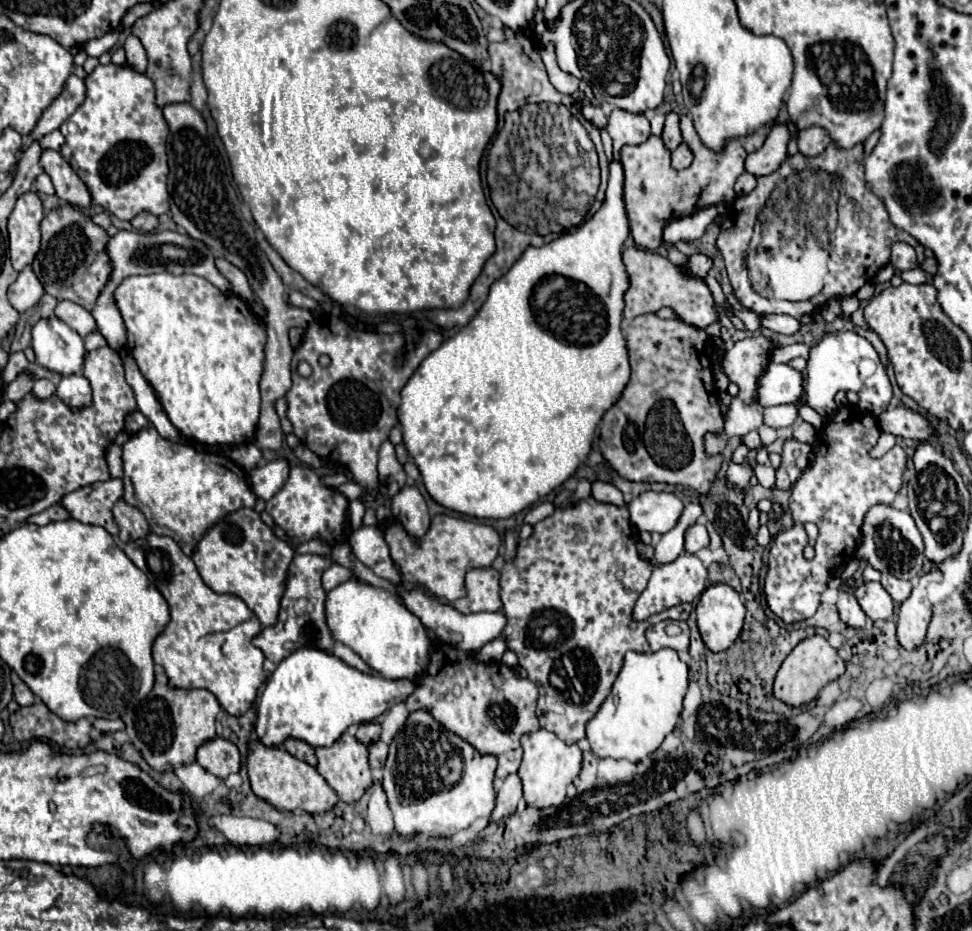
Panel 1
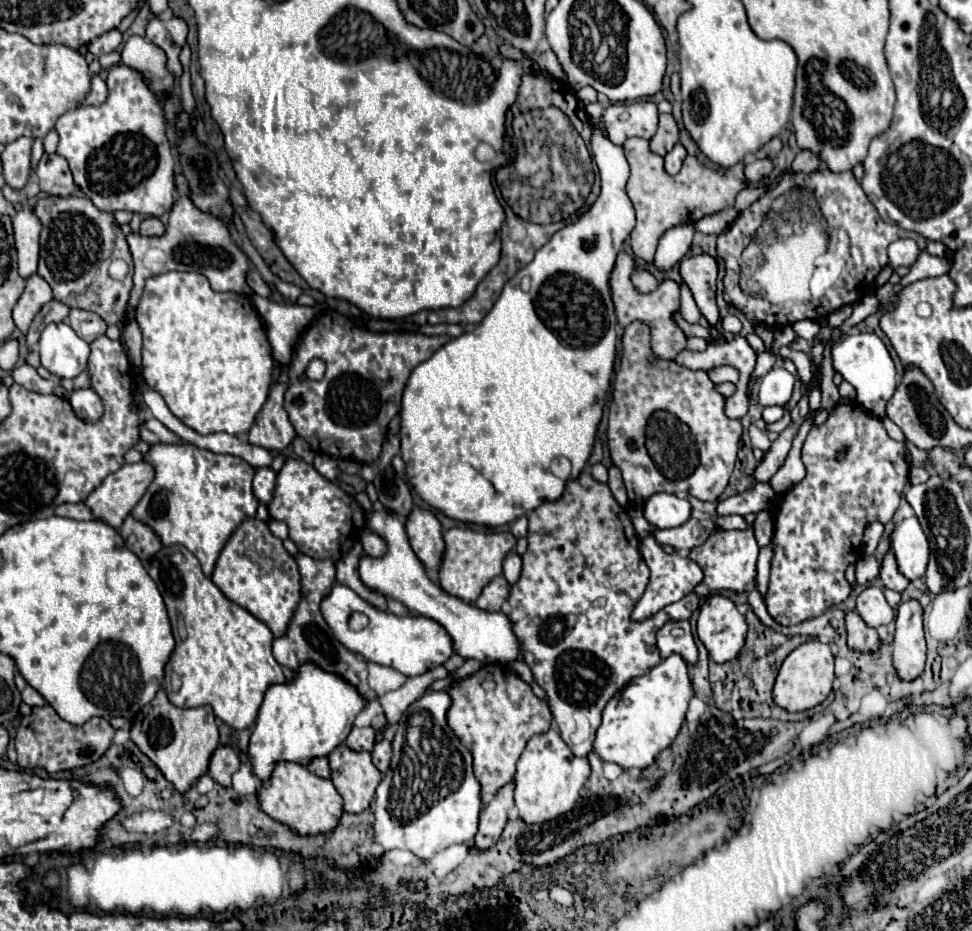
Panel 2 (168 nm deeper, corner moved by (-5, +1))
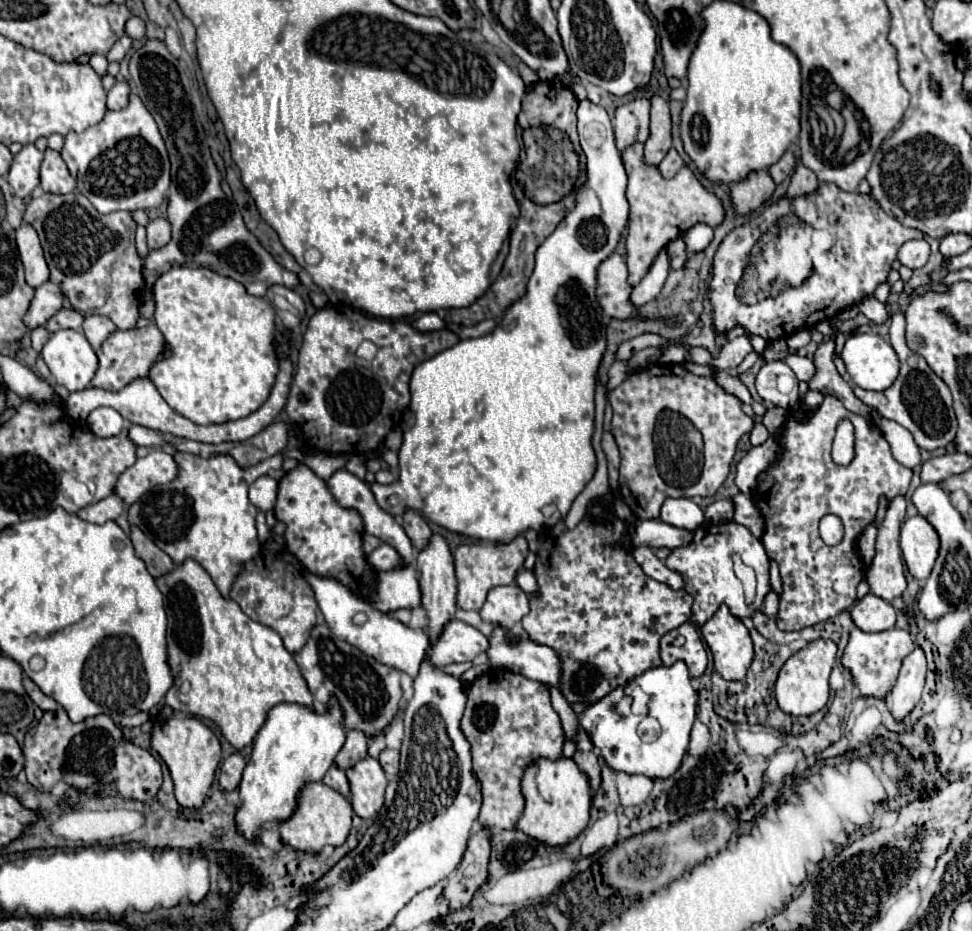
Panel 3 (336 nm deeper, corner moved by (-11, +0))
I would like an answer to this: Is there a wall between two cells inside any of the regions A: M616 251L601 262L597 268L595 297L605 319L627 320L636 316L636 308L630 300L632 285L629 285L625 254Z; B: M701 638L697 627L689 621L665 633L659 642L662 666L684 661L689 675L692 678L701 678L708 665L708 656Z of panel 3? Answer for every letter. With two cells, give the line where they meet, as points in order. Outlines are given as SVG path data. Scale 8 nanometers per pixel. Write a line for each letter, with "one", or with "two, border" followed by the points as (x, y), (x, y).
A: one
B: one

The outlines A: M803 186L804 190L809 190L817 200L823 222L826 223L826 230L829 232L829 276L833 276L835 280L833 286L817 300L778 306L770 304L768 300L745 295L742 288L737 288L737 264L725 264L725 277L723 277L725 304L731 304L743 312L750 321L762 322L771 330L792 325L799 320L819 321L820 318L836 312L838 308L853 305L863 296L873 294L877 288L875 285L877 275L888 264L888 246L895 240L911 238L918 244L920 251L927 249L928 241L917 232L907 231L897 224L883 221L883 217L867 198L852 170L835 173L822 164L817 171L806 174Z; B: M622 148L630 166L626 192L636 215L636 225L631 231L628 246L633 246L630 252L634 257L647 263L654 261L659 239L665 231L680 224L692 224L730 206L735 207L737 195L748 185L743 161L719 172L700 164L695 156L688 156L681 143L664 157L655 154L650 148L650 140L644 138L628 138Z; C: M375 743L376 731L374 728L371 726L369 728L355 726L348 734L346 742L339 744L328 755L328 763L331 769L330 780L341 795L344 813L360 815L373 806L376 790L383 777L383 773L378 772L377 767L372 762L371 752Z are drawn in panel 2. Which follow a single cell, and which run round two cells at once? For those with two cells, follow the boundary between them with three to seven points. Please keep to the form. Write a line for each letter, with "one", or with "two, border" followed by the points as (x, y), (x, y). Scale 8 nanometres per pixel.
A: one
B: two, border (687, 155), (682, 161), (680, 169), (673, 174), (668, 173), (664, 169), (664, 157)
C: two, border (343, 743), (346, 743), (354, 750), (370, 752)

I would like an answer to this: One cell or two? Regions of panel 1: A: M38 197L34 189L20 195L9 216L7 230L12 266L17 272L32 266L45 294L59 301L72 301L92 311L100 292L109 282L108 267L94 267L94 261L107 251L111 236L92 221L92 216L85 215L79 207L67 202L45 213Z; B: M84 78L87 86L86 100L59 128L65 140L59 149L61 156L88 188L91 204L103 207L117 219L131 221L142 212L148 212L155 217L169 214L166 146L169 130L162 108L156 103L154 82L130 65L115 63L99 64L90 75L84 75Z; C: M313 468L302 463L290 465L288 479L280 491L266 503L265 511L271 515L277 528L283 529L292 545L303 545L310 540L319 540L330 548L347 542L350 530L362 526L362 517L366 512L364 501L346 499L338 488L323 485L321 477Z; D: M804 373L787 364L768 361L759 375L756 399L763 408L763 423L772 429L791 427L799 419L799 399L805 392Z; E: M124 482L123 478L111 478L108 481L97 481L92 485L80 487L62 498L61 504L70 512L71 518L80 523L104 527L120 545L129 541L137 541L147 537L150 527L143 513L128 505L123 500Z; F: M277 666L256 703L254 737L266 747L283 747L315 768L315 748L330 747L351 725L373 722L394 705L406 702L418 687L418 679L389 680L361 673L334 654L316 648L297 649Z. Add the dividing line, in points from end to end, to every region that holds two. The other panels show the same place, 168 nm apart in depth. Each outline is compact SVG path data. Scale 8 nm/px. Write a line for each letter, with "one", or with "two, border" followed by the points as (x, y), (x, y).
A: two, border (45, 213), (39, 223), (39, 248), (31, 265)
B: one
C: two, border (349, 501), (347, 516), (350, 529)
D: two, border (798, 402), (765, 406), (763, 408)
E: two, border (122, 500), (119, 500), (112, 508), (113, 521), (118, 527), (117, 539)
F: two, border (282, 746), (290, 737), (303, 740), (314, 748)

